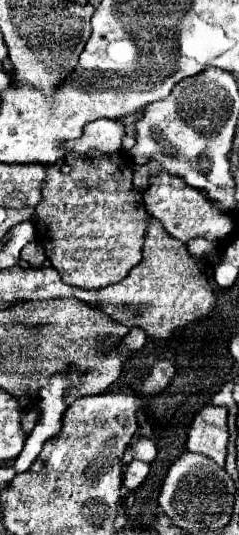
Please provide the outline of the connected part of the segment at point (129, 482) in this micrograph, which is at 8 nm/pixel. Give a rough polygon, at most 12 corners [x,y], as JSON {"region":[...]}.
{"region":[[133,460],[125,466],[123,484],[135,490],[149,474],[149,464]]}

